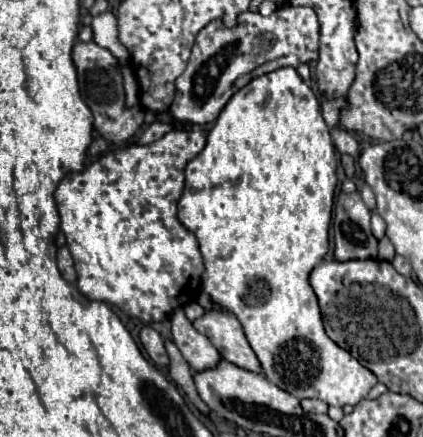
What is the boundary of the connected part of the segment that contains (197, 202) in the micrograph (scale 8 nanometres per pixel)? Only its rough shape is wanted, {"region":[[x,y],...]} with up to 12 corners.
{"region":[[295,68],[253,78],[185,168],[201,292],[267,380],[355,406],[325,334],[335,146]]}

